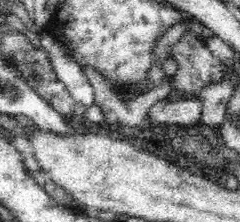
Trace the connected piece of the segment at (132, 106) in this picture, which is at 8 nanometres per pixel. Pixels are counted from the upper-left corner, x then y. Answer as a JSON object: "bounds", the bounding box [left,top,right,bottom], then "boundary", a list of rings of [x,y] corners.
{"bounds":[83,67,172,127],"boundary":[[[83,67],[83,71],[93,84],[95,105],[102,111],[102,120],[107,125],[127,125],[145,127],[148,123],[147,111],[155,101],[169,95],[172,77],[165,77],[159,85],[132,98],[123,98],[119,91],[113,90],[110,83],[94,67]]]}

